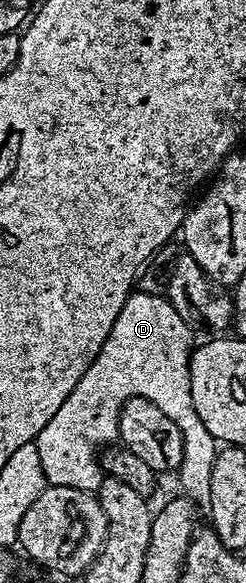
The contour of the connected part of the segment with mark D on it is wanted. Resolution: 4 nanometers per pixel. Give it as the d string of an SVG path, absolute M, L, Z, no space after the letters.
M131 293L124 307L120 307L120 315L116 315L116 323L112 323L112 331L108 339L104 339L100 355L96 355L88 371L84 371L80 383L76 383L72 395L64 399L60 411L56 411L56 415L44 423L44 431L40 431L36 444L47 486L97 490L104 476L99 454L104 447L113 446L118 441L122 404L139 397L156 403L156 407L180 427L184 459L176 470L176 477L182 480L181 492L195 505L209 506L212 463L216 463L220 445L208 427L204 427L192 403L190 354L196 345L194 337L195 330L176 315L176 307L172 307L165 296Z

